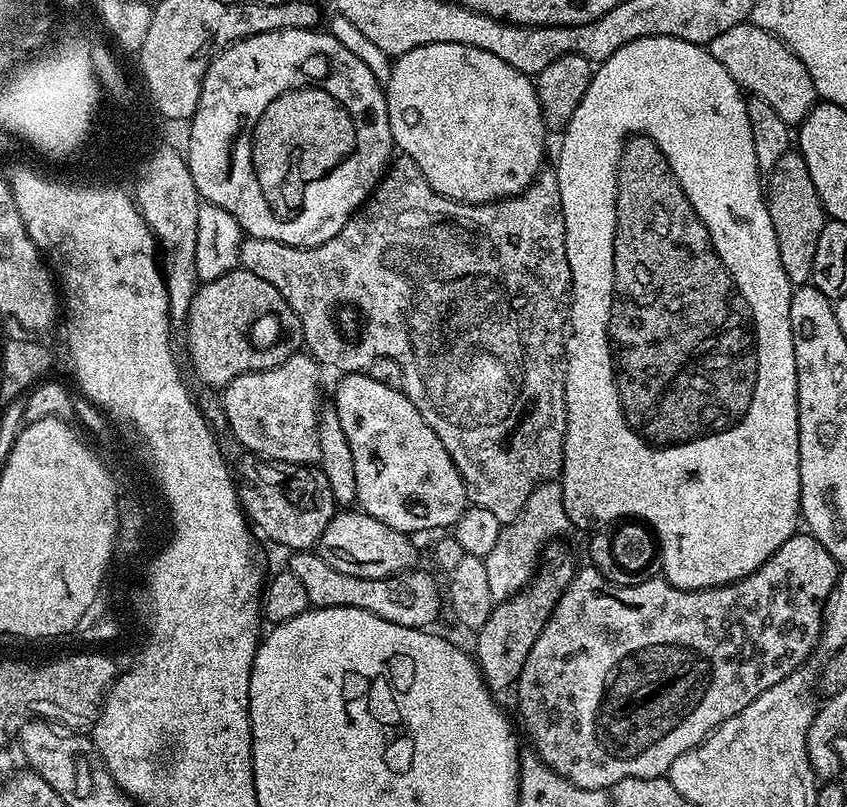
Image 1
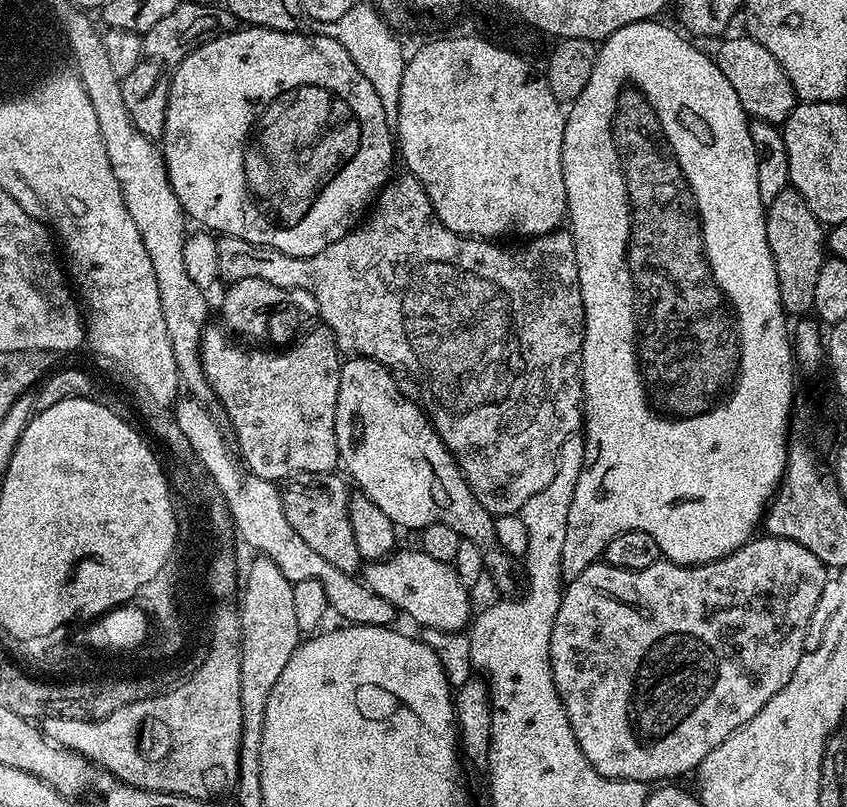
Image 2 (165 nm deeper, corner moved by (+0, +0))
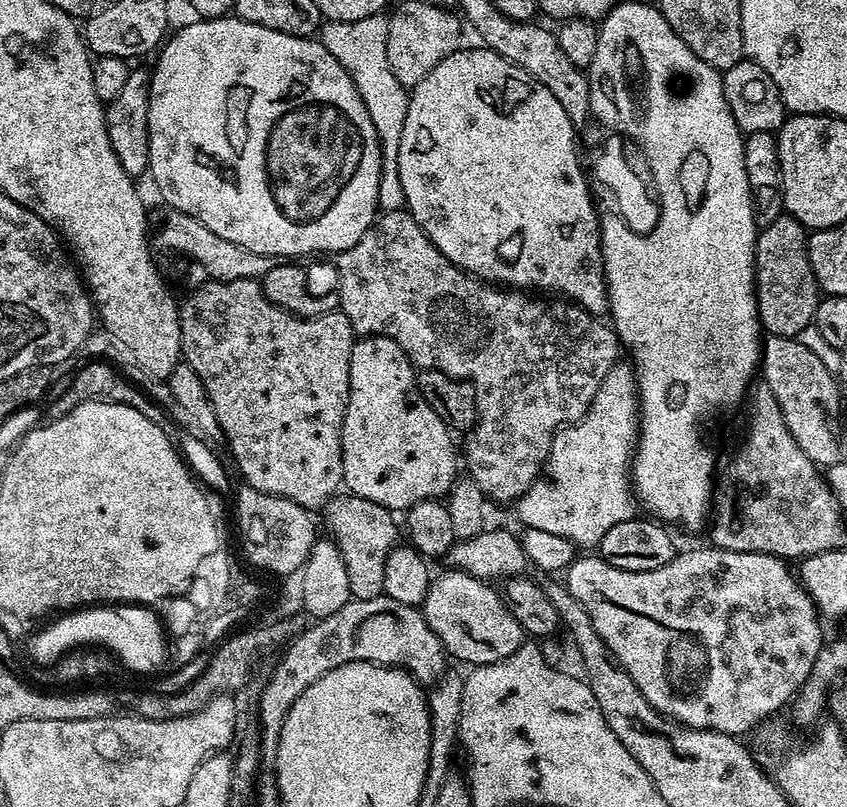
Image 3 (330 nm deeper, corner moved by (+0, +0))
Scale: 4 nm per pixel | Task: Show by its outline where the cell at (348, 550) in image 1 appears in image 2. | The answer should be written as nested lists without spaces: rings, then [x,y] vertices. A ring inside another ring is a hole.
[[[397,550],[387,560],[374,560],[362,568],[363,583],[368,589],[390,602],[397,613],[409,616],[421,629],[433,628],[446,632],[463,633],[474,616],[470,590],[460,581],[452,564],[438,562],[430,554],[413,550]]]

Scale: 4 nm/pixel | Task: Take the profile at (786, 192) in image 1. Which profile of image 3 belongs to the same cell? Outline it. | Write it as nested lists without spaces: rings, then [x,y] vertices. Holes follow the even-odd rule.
[[[782,214],[774,222],[763,225],[756,233],[756,305],[760,315],[761,329],[768,336],[799,337],[799,332],[809,331],[812,319],[816,313],[818,302],[822,293],[816,279],[814,270],[810,266],[808,257],[808,237],[803,224],[799,224],[793,216]]]

